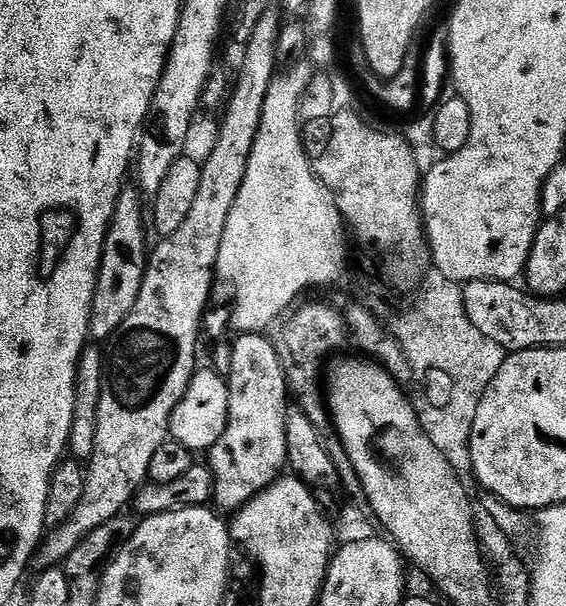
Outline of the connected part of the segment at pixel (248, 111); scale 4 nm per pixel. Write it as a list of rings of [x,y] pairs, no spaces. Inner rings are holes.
[[[272,16],[262,17],[256,23],[255,30],[248,34],[247,41],[250,42],[247,43],[246,54],[242,57],[242,70],[239,71],[238,78],[232,81],[228,100],[221,110],[222,122],[218,125],[214,146],[211,147],[206,161],[201,162],[200,188],[196,190],[196,199],[192,203],[192,208],[188,210],[188,216],[184,218],[184,223],[180,223],[179,229],[172,231],[170,237],[161,238],[157,242],[159,245],[149,250],[146,277],[142,281],[136,307],[132,307],[128,319],[120,323],[120,327],[110,336],[105,346],[102,390],[96,423],[96,447],[85,466],[84,495],[80,503],[76,503],[76,511],[72,511],[70,518],[45,538],[40,549],[40,557],[42,553],[46,563],[65,562],[68,554],[96,527],[106,523],[108,519],[123,516],[125,509],[122,508],[125,505],[129,506],[138,496],[139,489],[147,484],[148,463],[152,463],[152,455],[156,452],[156,447],[160,447],[168,439],[172,411],[180,403],[191,377],[196,372],[194,344],[198,341],[198,324],[202,321],[202,312],[210,301],[210,288],[213,287],[214,281],[216,282],[216,266],[220,239],[224,239],[224,223],[244,183],[248,159],[252,155],[252,147],[256,143],[256,135],[260,127],[260,115],[264,111],[266,92],[276,76],[274,65],[276,66],[278,61],[280,21]]]

